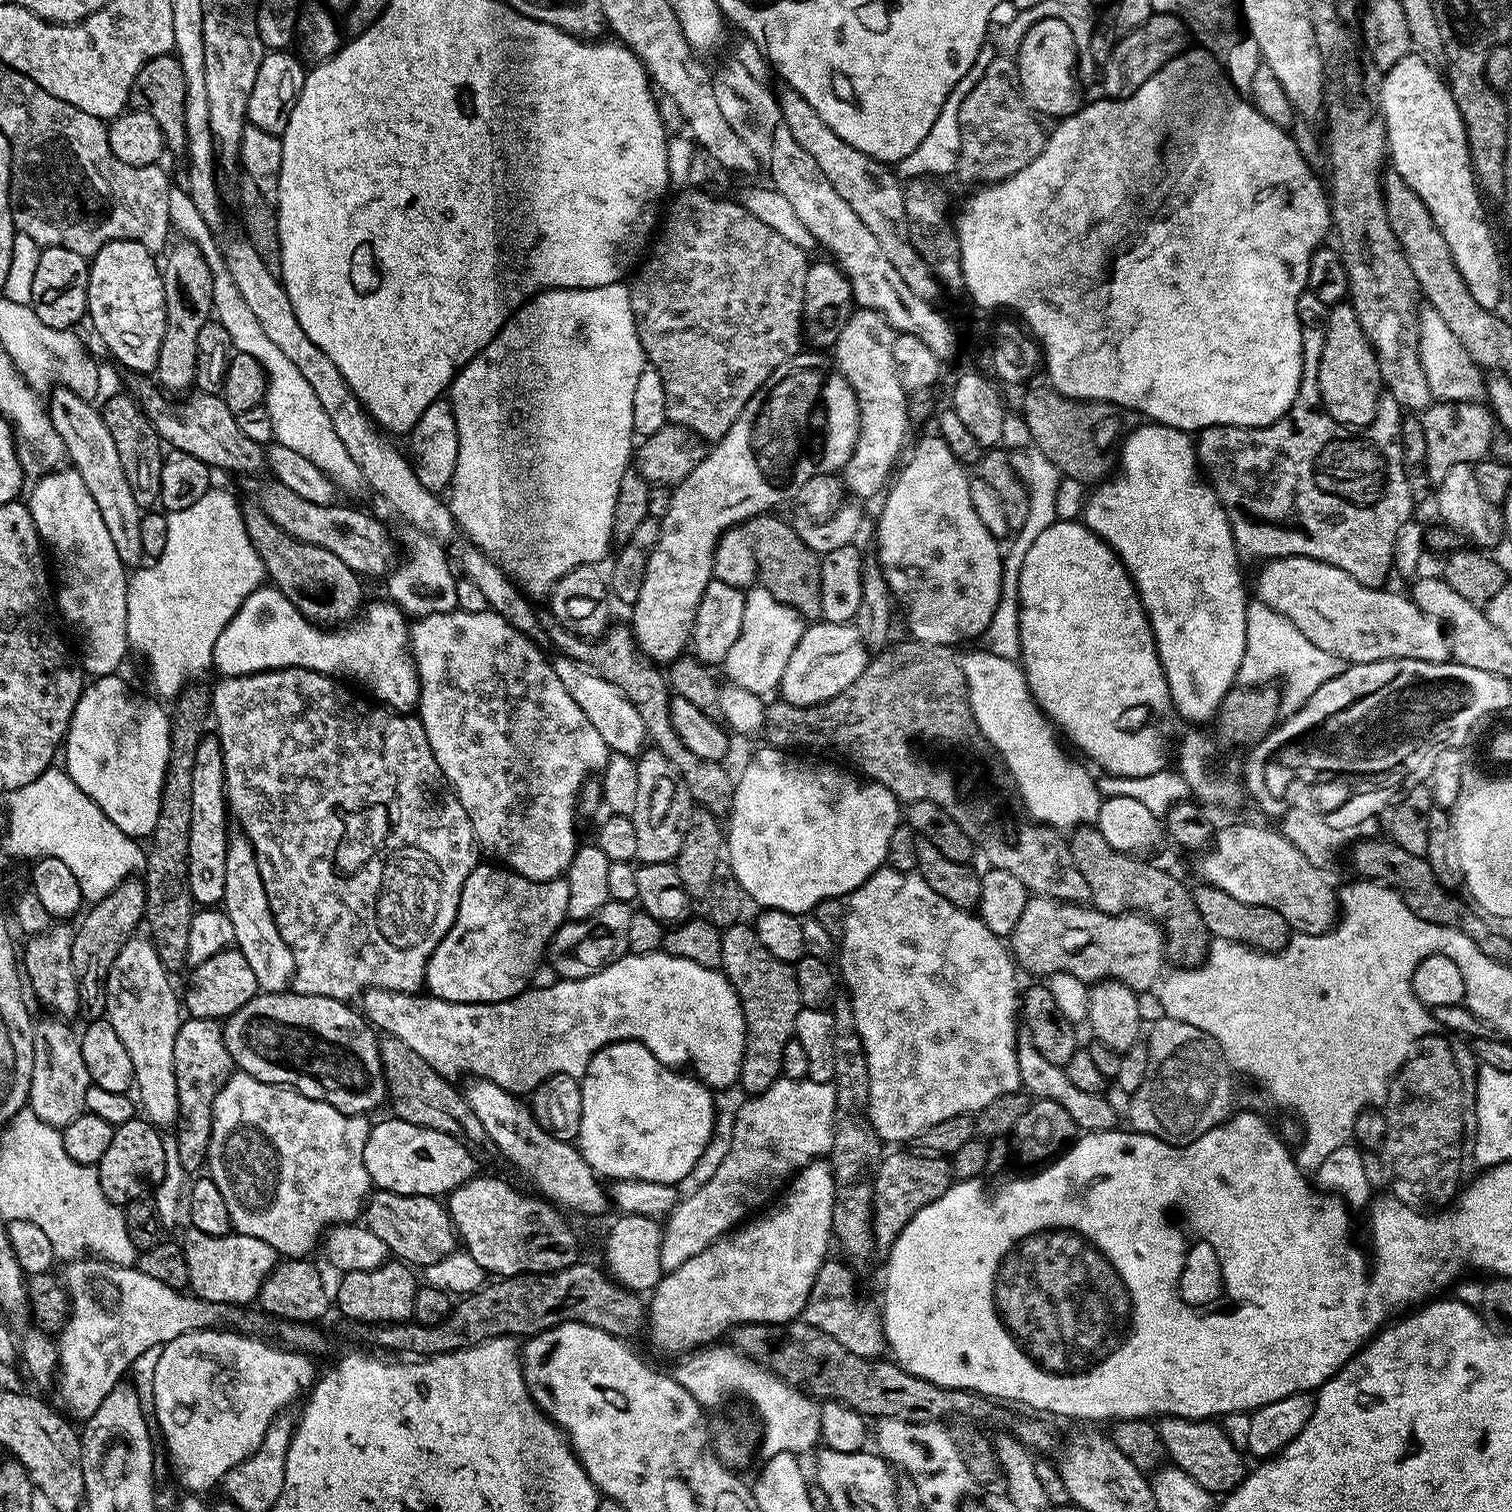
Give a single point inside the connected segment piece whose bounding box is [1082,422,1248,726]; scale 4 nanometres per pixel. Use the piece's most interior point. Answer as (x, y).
(1165, 522)

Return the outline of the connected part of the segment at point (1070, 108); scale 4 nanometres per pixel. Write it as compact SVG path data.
M1044 17L1030 26L1019 42L1016 56L1018 87L1025 100L1041 117L1063 118L1080 111L1082 84L1077 79L1077 33L1061 17Z

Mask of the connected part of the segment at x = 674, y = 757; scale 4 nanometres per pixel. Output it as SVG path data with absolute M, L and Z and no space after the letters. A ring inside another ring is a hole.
M550 610L539 613L540 625L544 631L547 643L552 643L559 655L574 658L583 668L589 668L598 678L606 678L613 686L618 686L626 698L630 698L631 704L638 710L642 717L642 726L646 726L646 734L651 747L661 752L679 772L682 782L686 782L686 790L690 790L693 801L699 807L712 812L717 818L724 818L732 811L732 799L734 798L734 776L727 772L721 761L710 758L698 758L686 747L686 742L674 734L674 722L670 722L670 685L665 673L657 665L646 657L640 655L636 642L632 638L631 627L627 623L613 623L602 636L595 640L585 640L578 634L566 630Z

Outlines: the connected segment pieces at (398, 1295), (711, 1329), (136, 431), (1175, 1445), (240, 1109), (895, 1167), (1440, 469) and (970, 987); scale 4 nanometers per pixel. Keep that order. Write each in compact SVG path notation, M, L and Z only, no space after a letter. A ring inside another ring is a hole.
M389 1259L374 1270L354 1270L339 1277L340 1285L334 1288L334 1308L345 1316L345 1321L358 1324L402 1324L412 1320L414 1298L418 1281L409 1265Z
M824 1158L814 1160L791 1177L786 1191L779 1197L780 1209L777 1212L770 1213L765 1220L753 1219L748 1222L753 1224L745 1223L737 1227L706 1246L706 1250L694 1254L694 1258L686 1258L678 1270L664 1273L651 1293L652 1301L649 1299L646 1304L649 1342L660 1352L688 1354L719 1341L724 1331L725 1335L739 1324L783 1326L793 1323L799 1317L796 1315L807 1306L808 1300L813 1299L812 1287L822 1275L820 1267L828 1256L828 1243L833 1243L835 1197L836 1183L831 1163Z
M135 395L112 396L102 404L104 421L114 437L114 447L118 450L118 458L122 462L122 470L126 470L126 478L130 482L130 490L134 494L134 502L142 510L152 510L157 507L162 486L162 462L165 453L160 452L162 441L156 428L146 418Z
M1166 1416L1159 1421L1158 1427L1160 1441L1164 1444L1167 1459L1175 1467L1182 1469L1186 1474L1190 1474L1190 1478L1194 1478L1194 1482L1198 1482L1198 1486L1202 1486L1207 1492L1227 1494L1233 1492L1244 1480L1246 1475L1246 1467L1244 1468L1245 1453L1234 1447L1230 1438L1226 1438L1224 1429L1219 1423L1212 1420L1187 1420L1181 1416Z
M233 1071L222 1086L222 1090L218 1090L212 1103L212 1129L210 1130L210 1142L206 1157L207 1175L211 1176L212 1181L218 1186L218 1190L222 1190L222 1198L226 1202L226 1210L230 1214L233 1229L241 1236L262 1238L262 1242L266 1242L266 1246L270 1246L281 1257L304 1258L309 1255L308 1251L315 1244L317 1247L318 1241L329 1228L355 1221L363 1213L364 1205L374 1188L364 1161L364 1151L370 1127L369 1121L364 1120L367 1119L363 1115L348 1116L342 1110L338 1110L326 1102L306 1098L293 1088L284 1088L281 1084L267 1084L245 1072Z
M892 1150L892 1153L885 1155L880 1161L878 1170L876 1171L876 1179L872 1182L872 1234L877 1245L880 1244L884 1247L884 1250L891 1249L894 1241L900 1237L902 1230L906 1227L912 1220L914 1214L918 1214L918 1210L922 1210L926 1205L934 1203L938 1198L942 1198L942 1194L946 1194L946 1190L951 1188L954 1183L954 1177L952 1174L952 1165L949 1163L945 1157L939 1154L923 1154L924 1156L919 1156L916 1152L896 1152L900 1150Z
M1433 402L1424 409L1420 416L1422 430L1426 430L1426 474L1428 483L1438 486L1442 478L1446 478L1446 473L1453 466L1459 464L1475 465L1477 460L1483 460L1489 455L1492 448L1492 428L1494 429L1494 417L1492 409L1480 402L1470 404L1458 404L1455 402Z
M890 867L879 868L874 875L866 882L862 882L862 886L858 886L847 897L846 911L844 913L844 937L838 942L838 961L840 960L840 968L838 964L838 972L842 977L842 984L848 987L846 993L847 999L852 1005L852 1013L856 1019L856 1033L862 1038L862 1046L866 1050L866 1058L868 1059L868 1073L870 1074L870 1098L868 1099L868 1117L874 1126L874 1130L880 1136L881 1141L892 1143L896 1146L899 1140L912 1140L919 1137L930 1126L934 1126L938 1122L946 1122L946 1118L954 1118L965 1114L975 1114L981 1108L985 1108L990 1102L994 1102L994 1098L998 1098L1007 1092L1015 1092L1021 1087L1020 1071L1018 1070L1018 1058L1016 1057L1016 1045L1018 1043L1018 1035L1016 1036L1016 1024L1018 1028L1018 988L1016 992L1016 972L1017 965L1014 963L1009 949L1006 947L1005 941L1001 937L995 936L991 930L984 925L979 915L973 914L971 911L954 906L946 898L942 898L942 894L938 894L928 885L919 872L899 872Z

